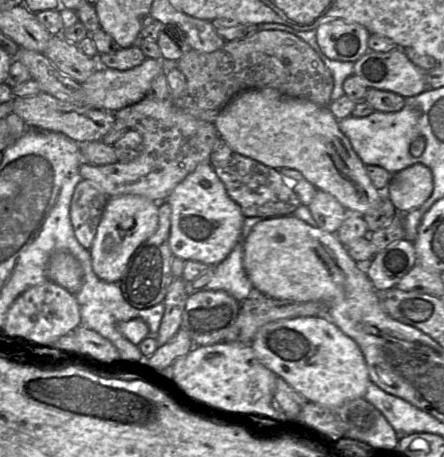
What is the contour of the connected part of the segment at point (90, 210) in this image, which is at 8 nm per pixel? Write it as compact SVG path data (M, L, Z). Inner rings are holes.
M82 179L74 190L71 223L75 237L86 249L93 244L108 199L108 195L91 180Z

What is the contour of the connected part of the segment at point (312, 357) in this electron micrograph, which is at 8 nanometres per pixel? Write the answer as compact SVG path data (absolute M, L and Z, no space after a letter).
M298 317L263 325L251 341L260 362L284 379L308 402L338 408L344 402L364 398L371 383L358 344L328 317Z

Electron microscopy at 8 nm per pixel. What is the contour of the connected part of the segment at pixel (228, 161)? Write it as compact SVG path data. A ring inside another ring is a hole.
M220 136L211 152L210 164L224 183L229 197L239 205L244 217L273 218L291 215L301 204L278 169L236 153Z

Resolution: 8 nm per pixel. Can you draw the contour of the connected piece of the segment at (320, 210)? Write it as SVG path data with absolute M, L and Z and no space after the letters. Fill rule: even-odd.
M317 190L308 209L318 228L335 234L346 218L345 207L331 194Z

